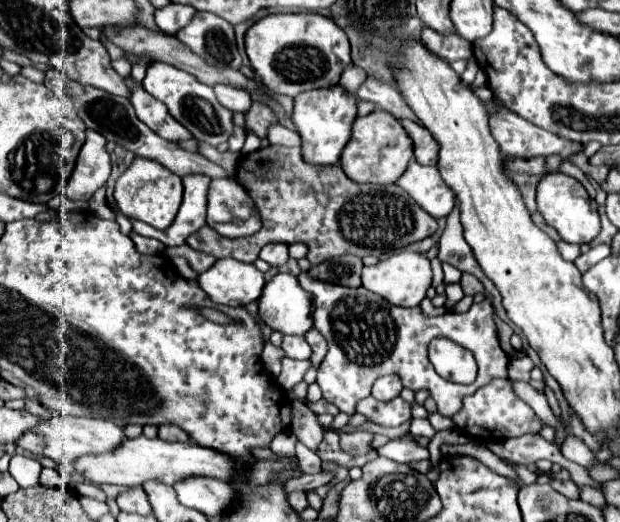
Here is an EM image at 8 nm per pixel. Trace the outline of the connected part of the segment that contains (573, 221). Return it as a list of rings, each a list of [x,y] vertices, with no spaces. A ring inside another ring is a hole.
[[[559,171],[547,173],[539,181],[539,185],[537,185],[537,207],[539,207],[539,213],[543,215],[543,219],[547,221],[547,225],[555,227],[557,233],[561,235],[561,239],[567,243],[577,243],[577,245],[591,243],[601,229],[597,205],[595,205],[595,201],[591,201],[587,189],[577,179],[563,175]]]

